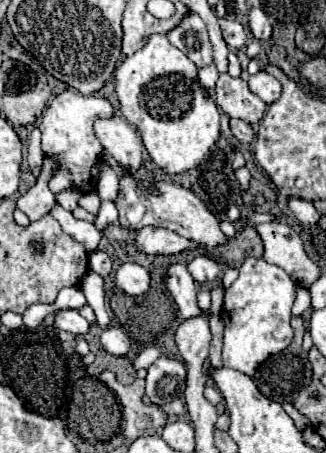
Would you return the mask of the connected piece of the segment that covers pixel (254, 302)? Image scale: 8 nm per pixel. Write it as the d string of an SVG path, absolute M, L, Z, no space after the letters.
M246 258L240 266L240 276L224 294L220 312L224 320L224 366L252 376L252 370L256 370L264 358L284 350L292 342L290 310L294 300L296 284L280 266L264 262L264 258Z

